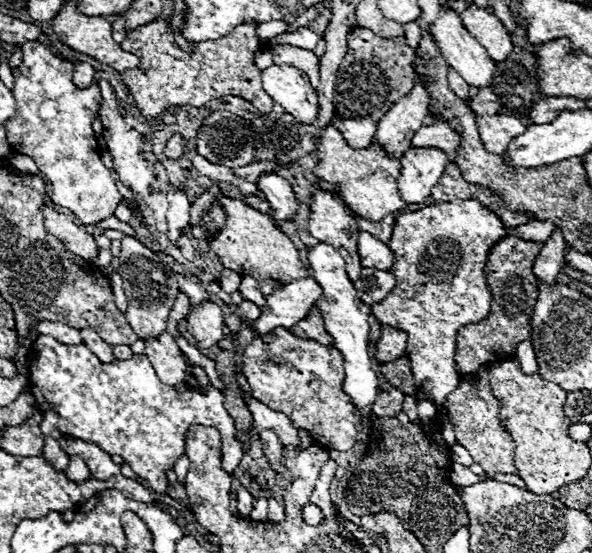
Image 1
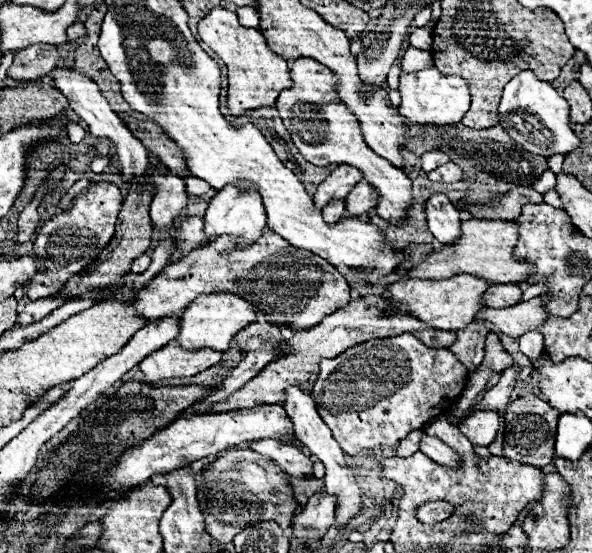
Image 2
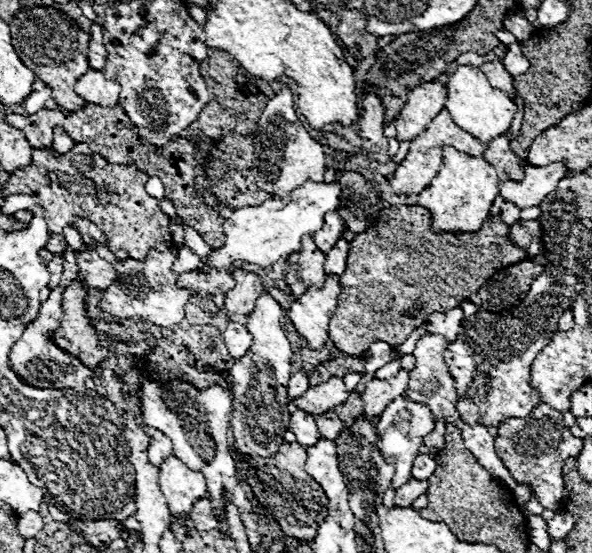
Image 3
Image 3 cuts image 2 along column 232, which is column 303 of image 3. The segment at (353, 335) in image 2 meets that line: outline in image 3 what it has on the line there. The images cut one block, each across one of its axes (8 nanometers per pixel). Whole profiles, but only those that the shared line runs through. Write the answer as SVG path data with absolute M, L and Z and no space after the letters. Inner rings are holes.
M330 378L324 384L310 386L308 392L294 398L292 404L296 408L302 408L304 412L310 412L310 414L318 416L318 414L322 414L326 410L332 410L334 406L346 402L346 398L348 398L348 392L346 392L346 386L344 386L342 378Z

